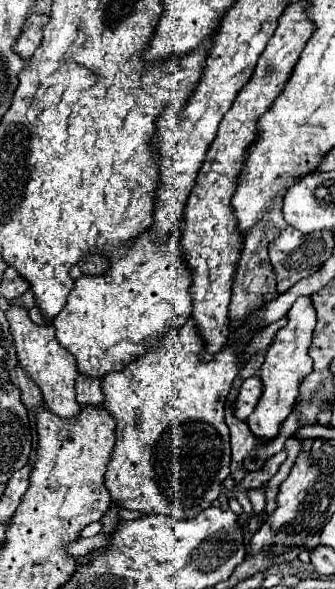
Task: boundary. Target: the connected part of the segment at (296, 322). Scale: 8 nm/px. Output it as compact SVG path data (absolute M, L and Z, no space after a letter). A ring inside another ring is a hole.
M300 296L294 302L294 306L288 310L288 324L280 332L276 332L266 352L264 364L258 370L258 376L262 378L262 384L264 384L264 392L256 410L246 420L248 428L258 440L270 442L280 434L280 426L284 424L284 420L288 418L288 414L292 412L298 400L298 386L312 372L312 358L308 356L308 346L312 340L314 324L316 324L316 314L314 314L312 300L308 296Z

